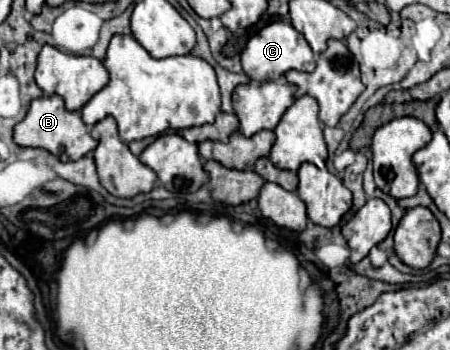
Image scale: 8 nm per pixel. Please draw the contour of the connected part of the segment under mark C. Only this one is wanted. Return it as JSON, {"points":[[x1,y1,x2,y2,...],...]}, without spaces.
{"points":[[273,21,249,39,245,51,241,53,241,65,243,65,243,71,259,83,267,81,267,79,277,81,289,69,313,71,315,69,315,53,309,49,309,43,305,41,305,37,301,37,301,33,297,33,297,29,293,29,291,23]]}

